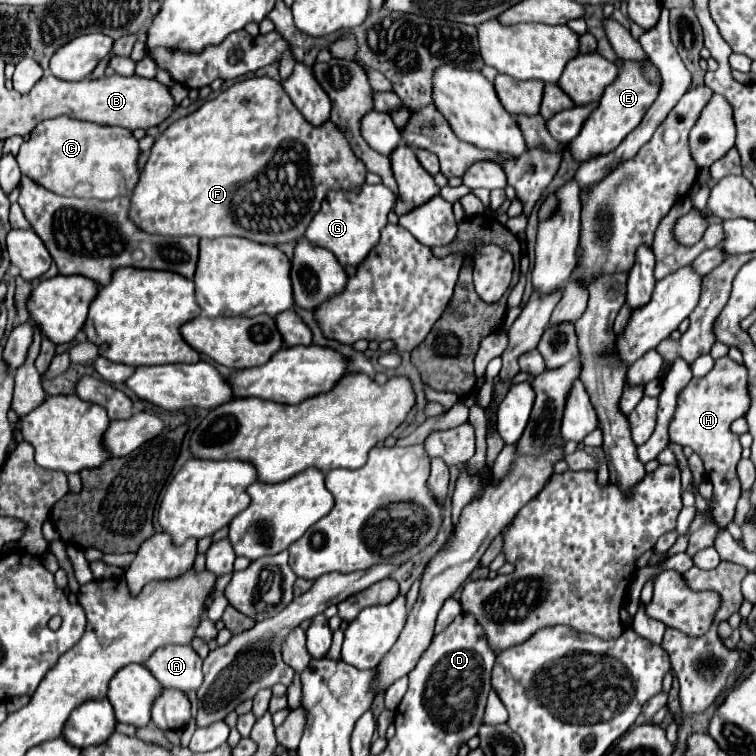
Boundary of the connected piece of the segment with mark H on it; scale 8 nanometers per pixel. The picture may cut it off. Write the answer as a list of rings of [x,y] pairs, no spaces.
[[[729,356],[715,360],[713,370],[703,378],[693,378],[687,388],[679,394],[675,418],[669,426],[669,436],[673,442],[681,446],[691,446],[703,460],[707,478],[715,490],[715,510],[713,516],[719,522],[719,528],[725,528],[733,514],[739,500],[739,478],[735,474],[735,466],[741,458],[741,444],[739,436],[729,432],[733,420],[741,418],[749,408],[748,373],[744,365],[729,360]]]

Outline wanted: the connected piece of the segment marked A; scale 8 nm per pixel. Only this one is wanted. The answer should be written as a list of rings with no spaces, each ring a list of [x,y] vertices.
[[[189,644],[163,646],[145,662],[163,688],[179,688],[181,692],[197,692],[203,684],[203,658]]]

